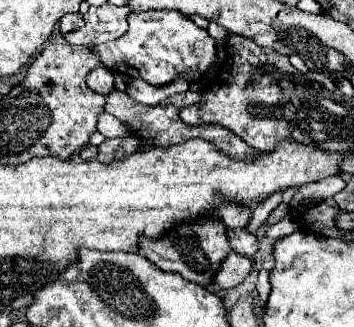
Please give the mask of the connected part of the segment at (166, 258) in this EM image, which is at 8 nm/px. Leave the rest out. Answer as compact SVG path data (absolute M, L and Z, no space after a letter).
M210 214L210 216L200 216L182 224L176 224L176 228L168 230L156 240L148 240L146 236L138 238L138 252L154 262L160 270L166 272L178 272L182 278L196 282L200 286L208 286L210 290L216 290L214 286L214 274L220 268L222 258L230 252L228 238L226 238L226 226L220 216Z

